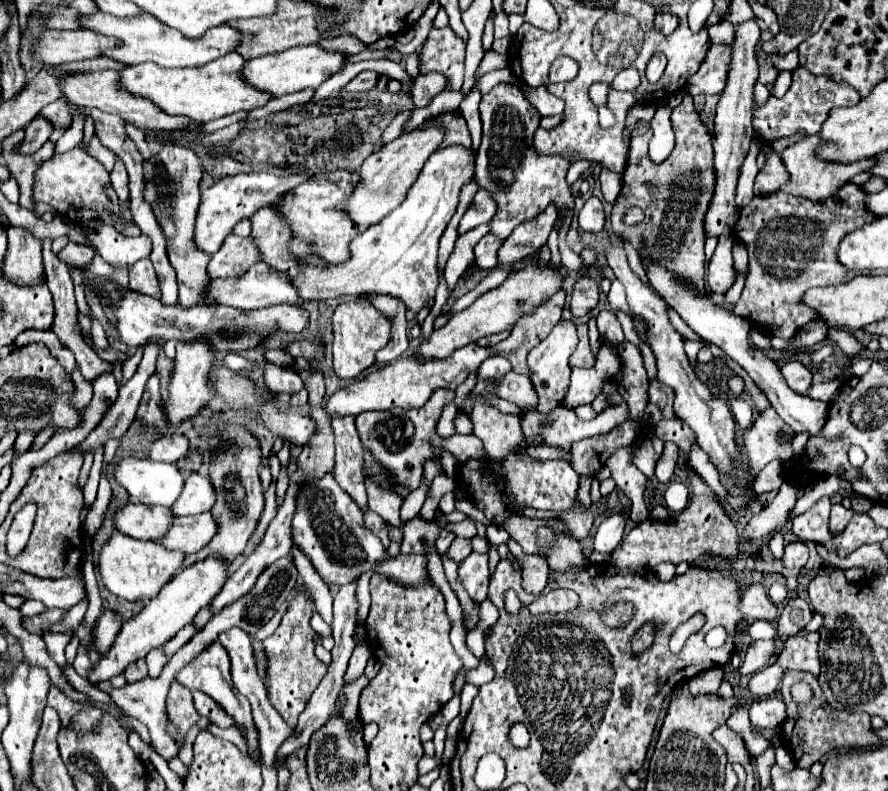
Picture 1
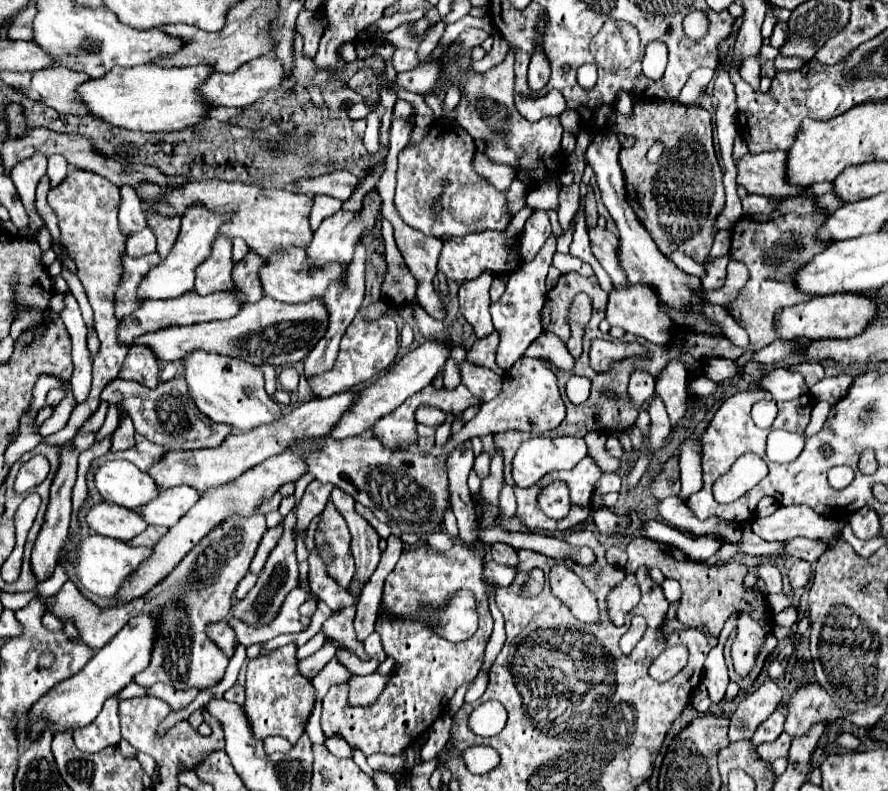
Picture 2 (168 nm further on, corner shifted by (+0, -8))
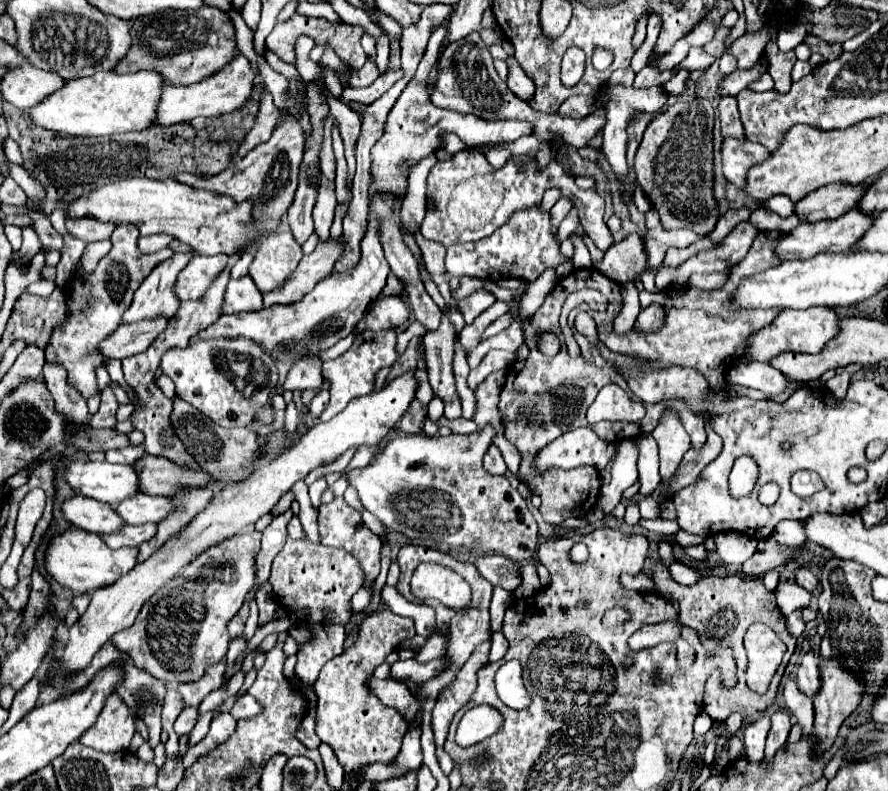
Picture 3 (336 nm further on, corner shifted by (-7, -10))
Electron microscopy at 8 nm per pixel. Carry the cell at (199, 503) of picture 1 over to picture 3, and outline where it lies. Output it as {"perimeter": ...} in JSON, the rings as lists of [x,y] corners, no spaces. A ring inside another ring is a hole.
{"perimeter":[[[134,493],[120,503],[114,505],[118,517],[122,517],[128,525],[144,525],[144,523],[158,523],[172,511],[172,503],[168,497],[150,497],[144,493]]]}

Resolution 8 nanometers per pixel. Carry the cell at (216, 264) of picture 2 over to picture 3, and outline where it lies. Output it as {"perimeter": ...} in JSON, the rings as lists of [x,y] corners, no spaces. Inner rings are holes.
{"perimeter":[[[194,255],[188,265],[180,271],[176,283],[174,283],[174,295],[180,301],[188,299],[200,299],[204,295],[204,289],[208,289],[208,283],[226,267],[228,257],[226,255],[212,255],[212,257],[200,257]]]}

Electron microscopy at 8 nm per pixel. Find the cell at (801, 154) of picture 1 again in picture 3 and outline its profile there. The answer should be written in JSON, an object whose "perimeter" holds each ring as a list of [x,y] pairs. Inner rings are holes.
{"perimeter":[[[726,137],[722,141],[722,173],[736,187],[744,183],[744,171],[748,171],[748,167],[760,159],[768,159],[768,149],[764,149],[760,143],[748,141],[746,137]]]}

